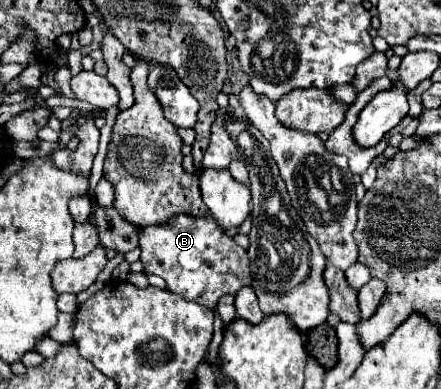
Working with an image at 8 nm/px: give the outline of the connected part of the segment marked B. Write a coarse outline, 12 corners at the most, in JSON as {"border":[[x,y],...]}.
{"border":[[204,218],[139,229],[144,272],[216,308],[252,282],[246,250]]}

